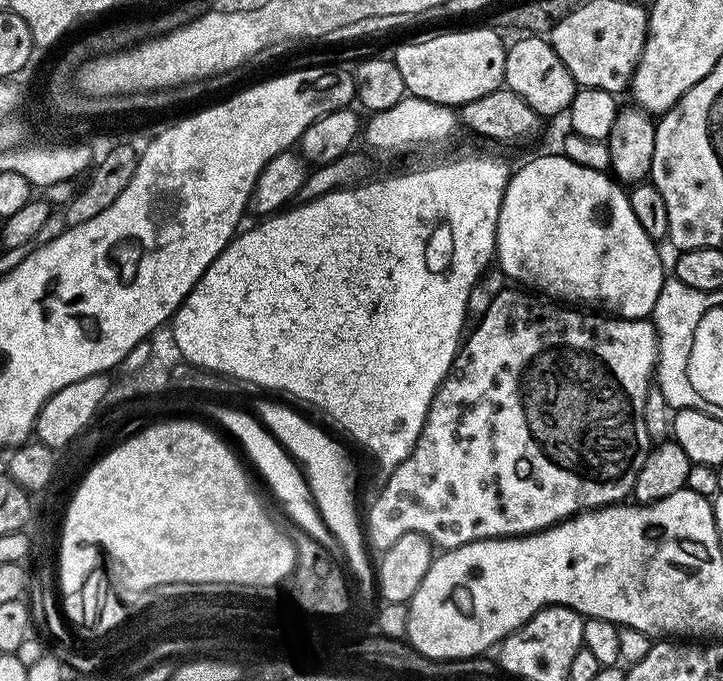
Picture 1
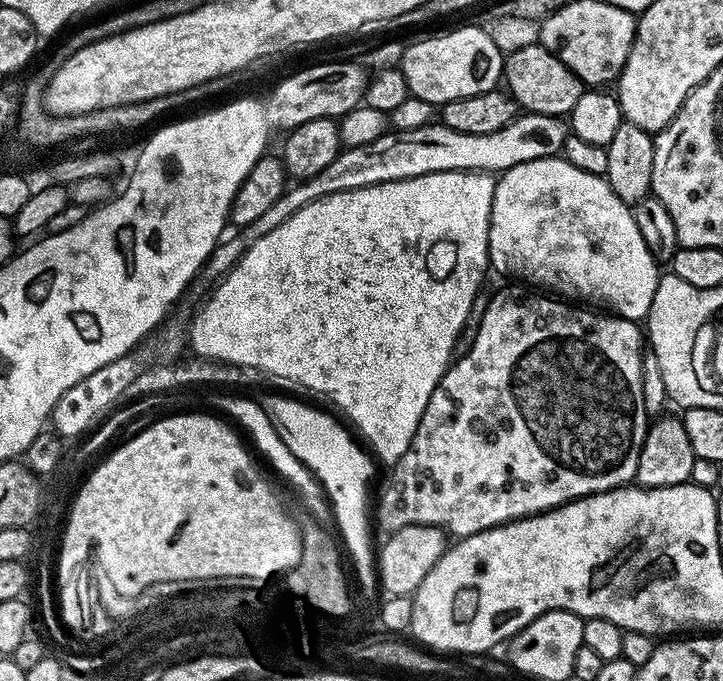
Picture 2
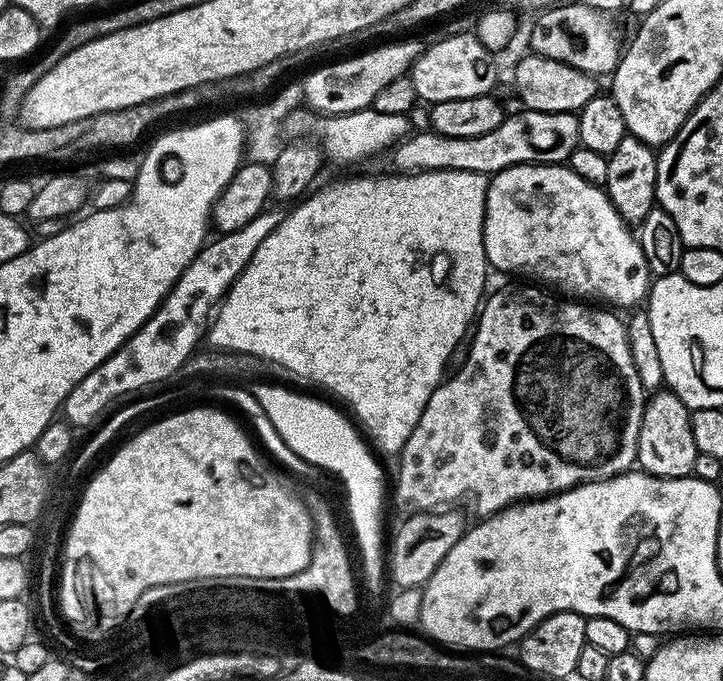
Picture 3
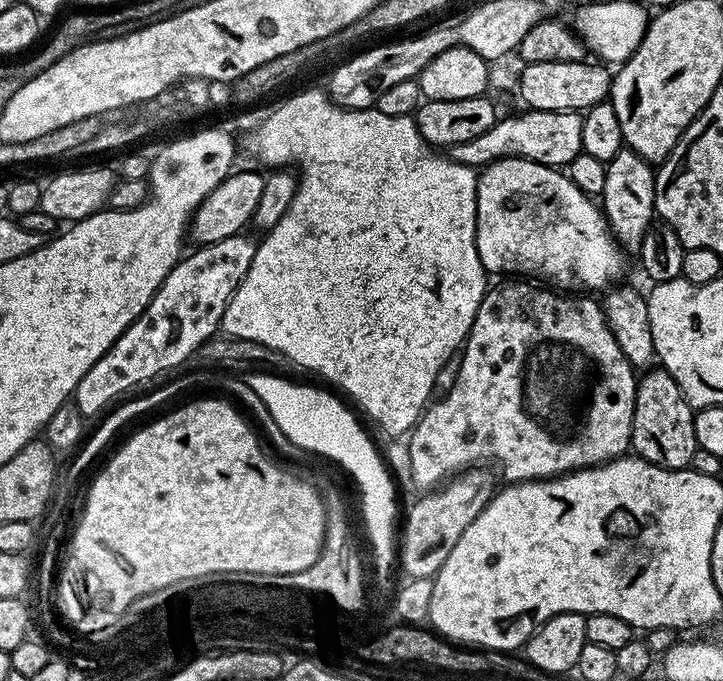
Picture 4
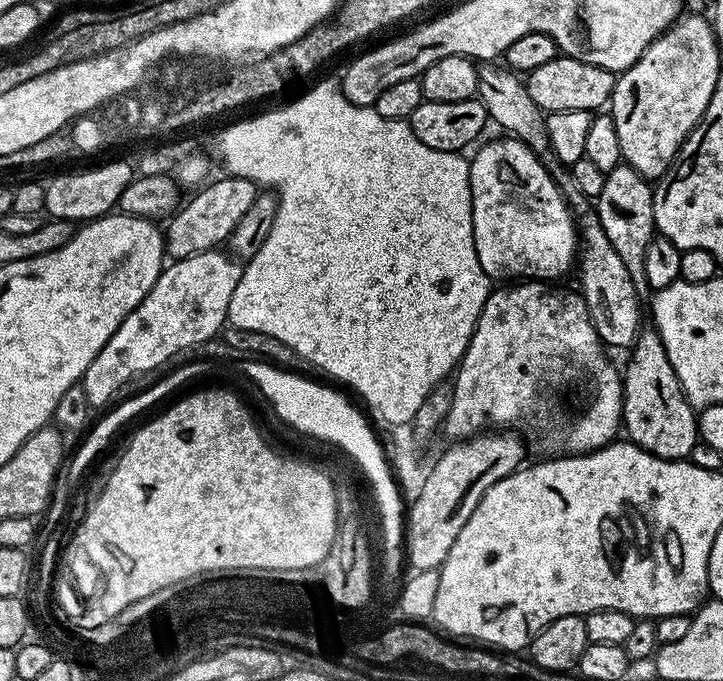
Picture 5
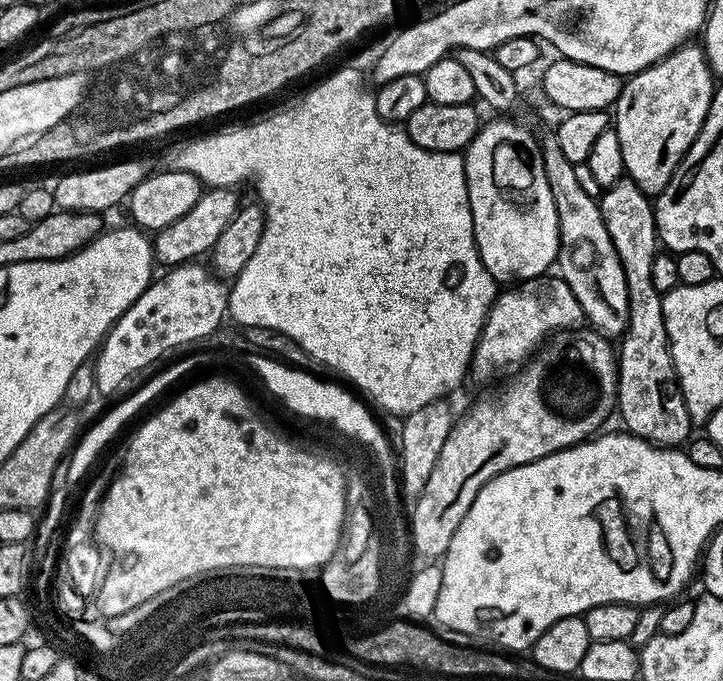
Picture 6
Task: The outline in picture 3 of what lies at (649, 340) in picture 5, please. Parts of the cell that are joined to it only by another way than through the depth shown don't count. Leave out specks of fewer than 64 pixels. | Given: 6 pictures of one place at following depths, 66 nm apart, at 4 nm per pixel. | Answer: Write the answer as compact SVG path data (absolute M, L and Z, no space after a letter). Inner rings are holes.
M657 390L647 397L642 414L642 426L638 430L638 450L636 451L636 464L639 471L648 472L652 476L662 478L682 478L694 473L694 458L696 457L696 443L692 429L692 412L670 390Z

